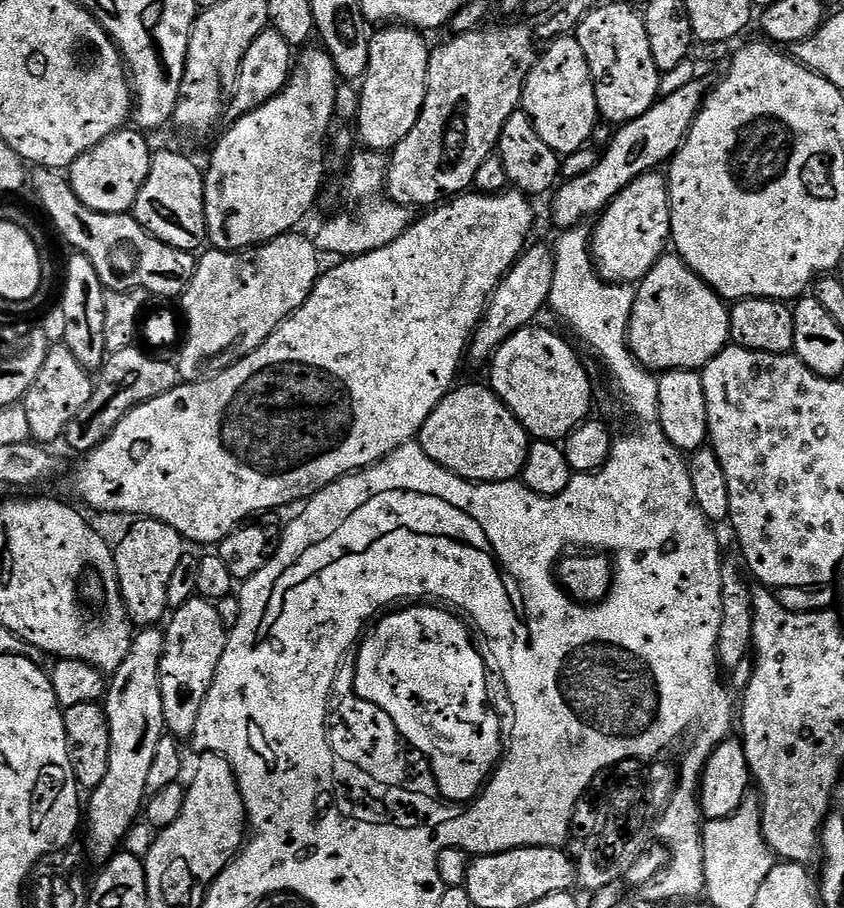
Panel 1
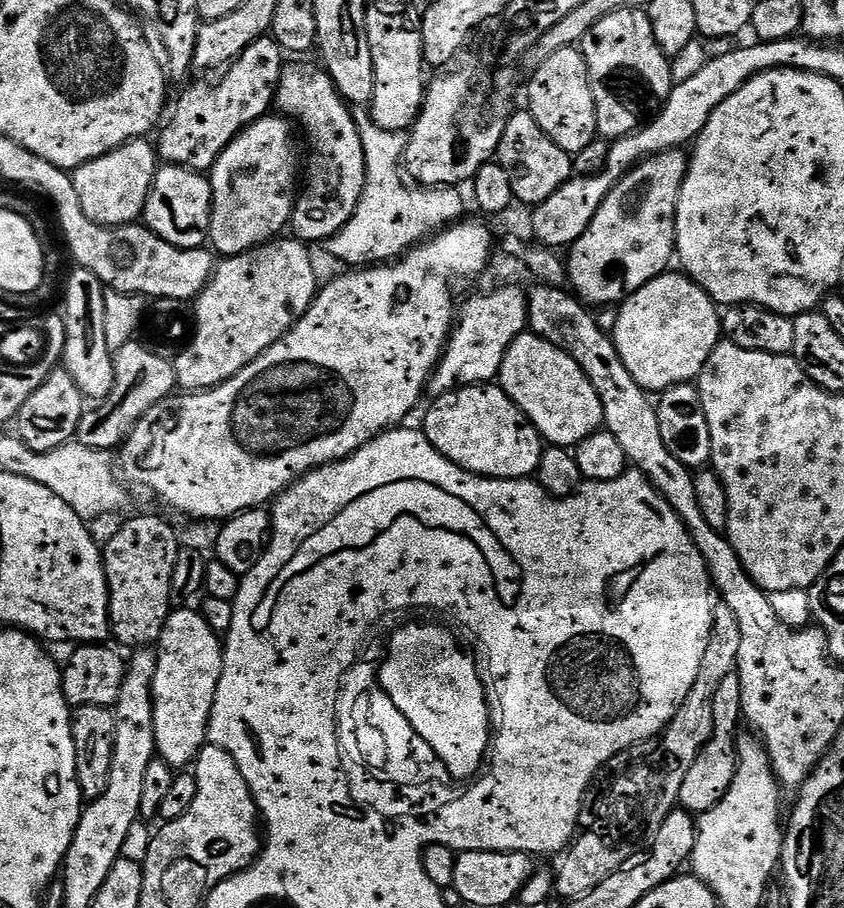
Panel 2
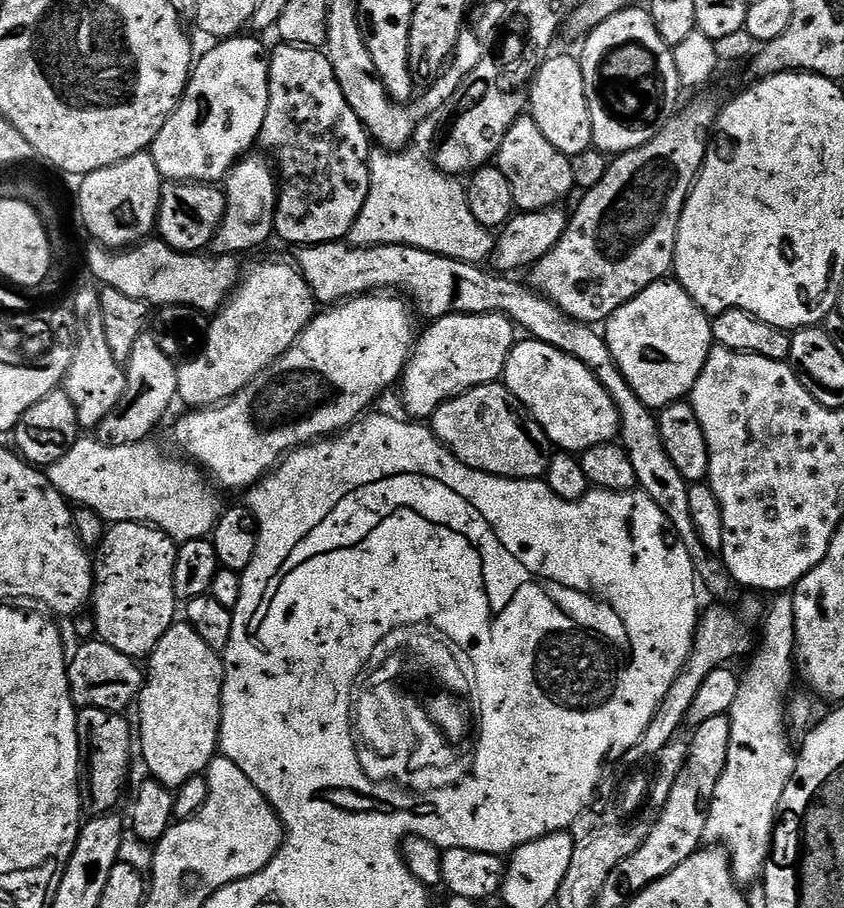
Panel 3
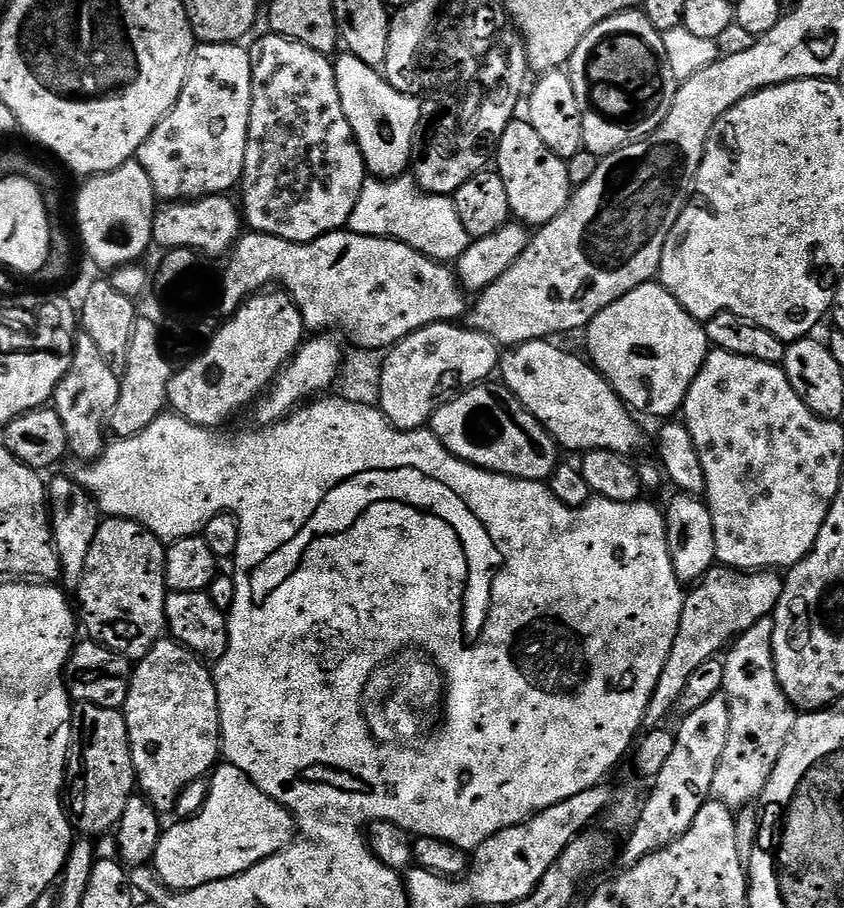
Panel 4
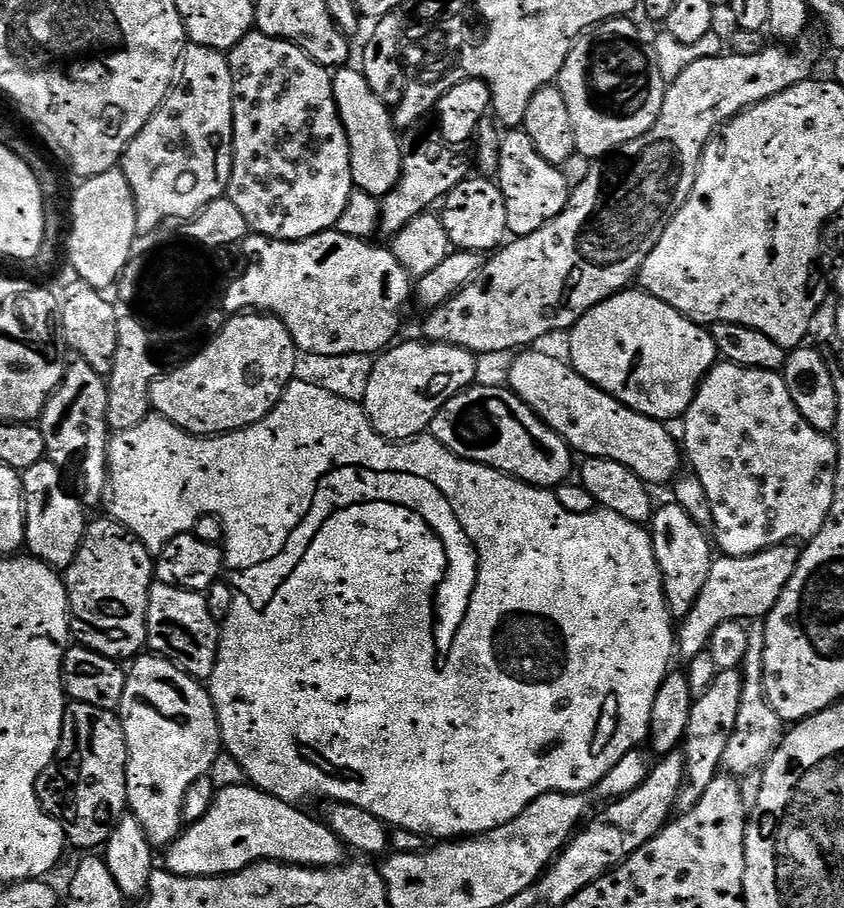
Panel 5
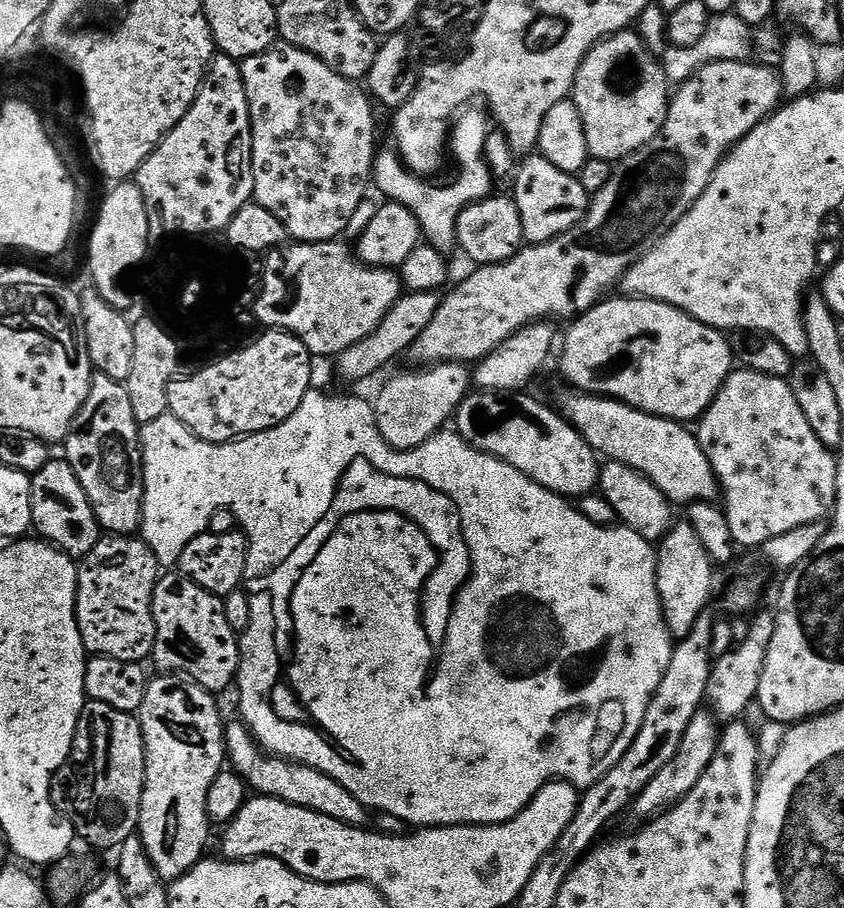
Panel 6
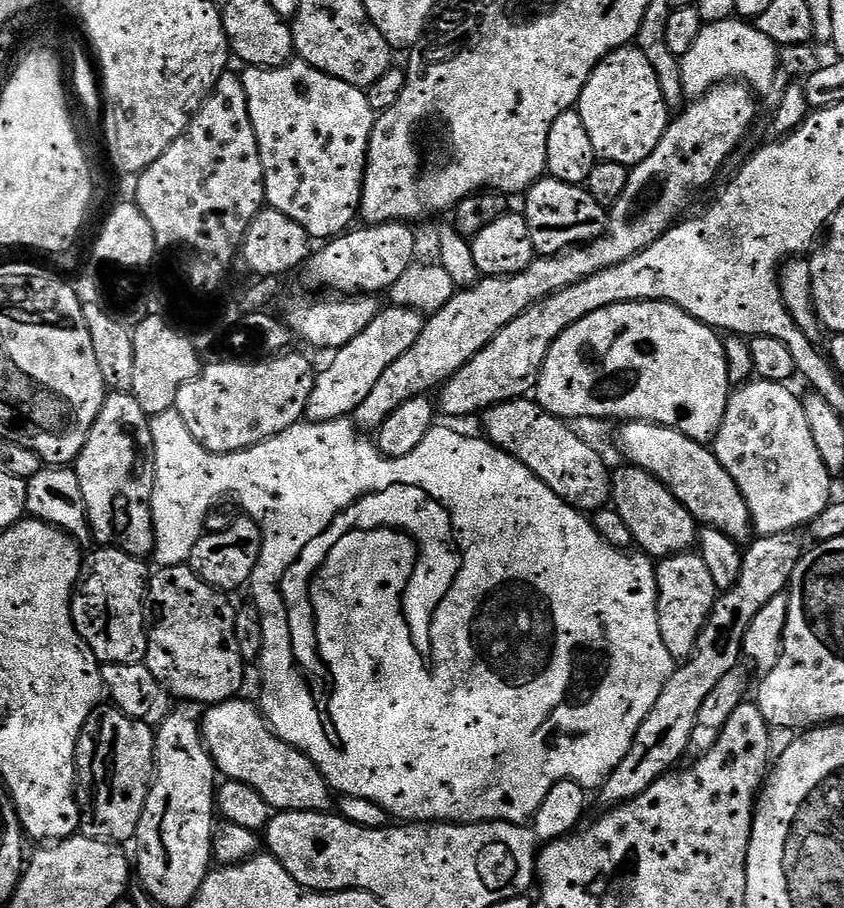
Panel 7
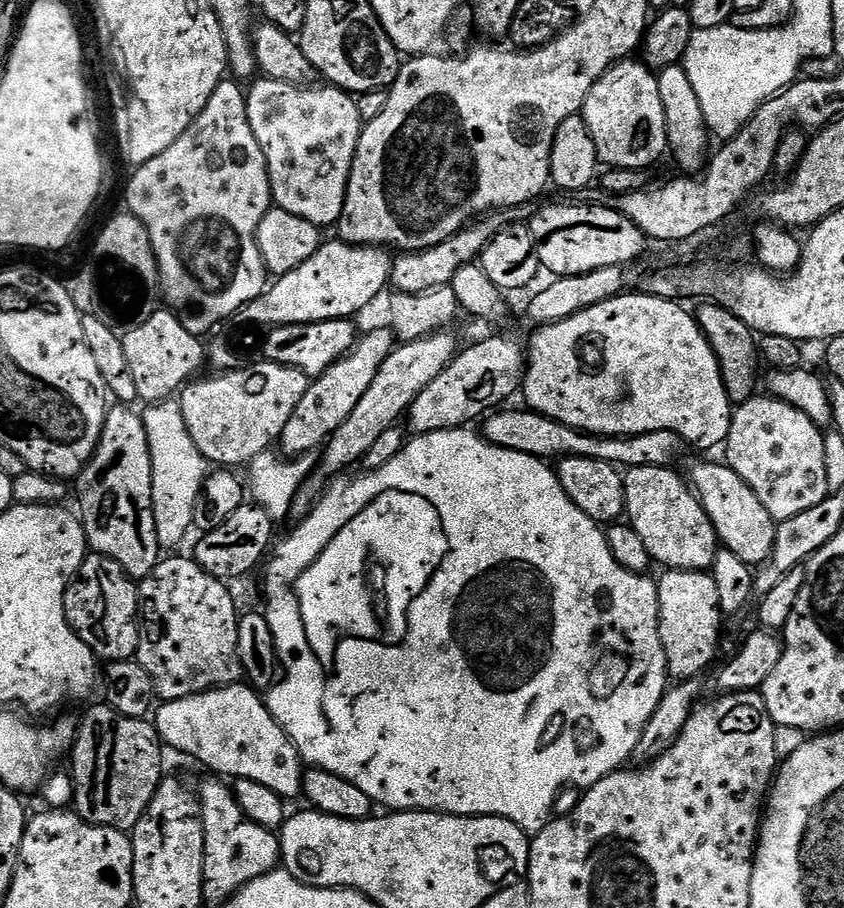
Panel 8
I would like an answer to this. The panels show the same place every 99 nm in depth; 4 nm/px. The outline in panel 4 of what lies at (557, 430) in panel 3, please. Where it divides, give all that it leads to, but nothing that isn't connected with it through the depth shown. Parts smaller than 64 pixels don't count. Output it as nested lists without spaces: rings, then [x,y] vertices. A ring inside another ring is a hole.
[[[532,340],[529,344],[517,344],[509,352],[512,353],[509,356],[507,353],[502,360],[504,387],[509,388],[517,396],[522,406],[530,410],[530,414],[534,414],[536,421],[552,435],[552,439],[561,449],[569,448],[577,454],[606,450],[628,458],[631,457],[631,452],[636,452],[643,446],[644,432],[636,425],[637,417],[587,359],[579,360],[578,357],[563,352],[556,342],[548,340]]]

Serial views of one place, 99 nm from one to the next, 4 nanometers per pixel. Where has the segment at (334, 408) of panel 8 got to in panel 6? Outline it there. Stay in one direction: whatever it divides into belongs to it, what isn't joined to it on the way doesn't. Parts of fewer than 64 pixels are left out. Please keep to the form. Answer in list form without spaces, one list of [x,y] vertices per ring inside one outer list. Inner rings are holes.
[[[408,292],[401,295],[400,300],[386,314],[386,318],[362,342],[350,346],[338,357],[340,372],[348,380],[364,380],[375,374],[379,368],[384,368],[395,356],[400,356],[411,349],[412,344],[434,322],[434,314],[438,314],[441,297],[436,292]]]

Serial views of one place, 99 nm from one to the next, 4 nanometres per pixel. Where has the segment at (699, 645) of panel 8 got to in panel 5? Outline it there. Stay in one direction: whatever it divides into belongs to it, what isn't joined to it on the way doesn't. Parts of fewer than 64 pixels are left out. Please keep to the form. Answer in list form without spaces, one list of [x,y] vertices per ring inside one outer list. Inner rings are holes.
[[[674,502],[661,503],[657,507],[650,521],[650,535],[660,562],[660,575],[664,577],[664,591],[668,594],[668,606],[672,610],[673,617],[685,618],[690,614],[694,604],[698,602],[699,594],[702,593],[702,588],[706,584],[706,578],[709,577],[714,561],[713,541],[710,539],[709,533],[700,528],[698,522],[694,522],[694,518],[686,510],[682,510],[682,506],[678,506]]]

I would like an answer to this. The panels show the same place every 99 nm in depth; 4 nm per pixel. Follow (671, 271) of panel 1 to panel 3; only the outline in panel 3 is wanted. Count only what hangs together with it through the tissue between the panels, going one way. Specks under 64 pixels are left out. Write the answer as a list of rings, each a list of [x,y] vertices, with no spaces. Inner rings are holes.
[[[668,278],[646,286],[646,290],[614,310],[614,314],[603,325],[602,335],[610,346],[610,354],[618,370],[622,370],[622,378],[630,382],[630,390],[634,390],[634,394],[638,394],[638,398],[642,398],[642,402],[646,402],[646,406],[653,410],[670,406],[691,393],[714,347],[712,321],[708,313],[696,305],[683,286]]]

